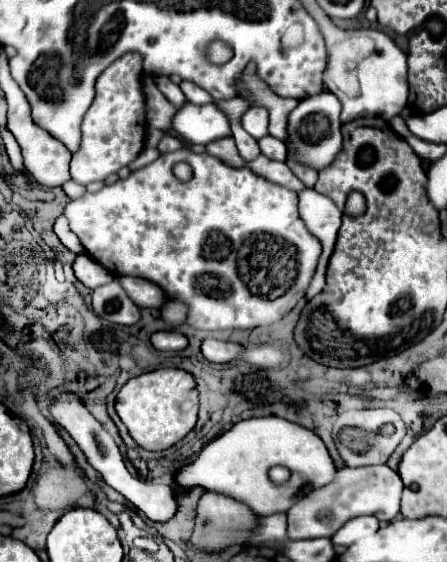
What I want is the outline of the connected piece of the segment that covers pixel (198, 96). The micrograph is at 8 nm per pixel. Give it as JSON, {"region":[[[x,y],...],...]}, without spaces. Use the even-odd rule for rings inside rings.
{"region":[[[182,81],[182,83],[180,83],[180,89],[184,91],[186,99],[188,99],[190,103],[194,103],[194,105],[206,105],[206,103],[212,101],[210,93],[206,93],[202,87],[198,87],[198,85],[192,83],[192,81]]]}

